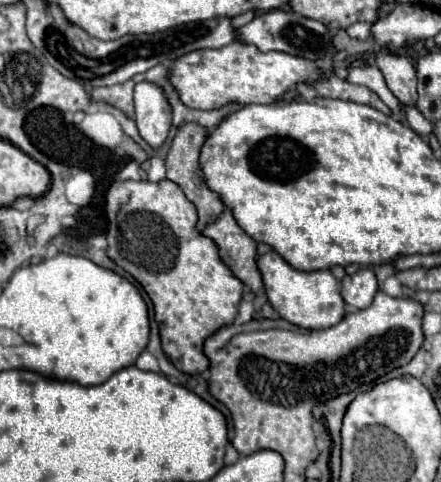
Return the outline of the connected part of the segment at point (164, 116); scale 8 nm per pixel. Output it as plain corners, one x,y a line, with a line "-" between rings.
147,80
135,86
135,122
151,148
165,142
171,128
171,104
161,86

